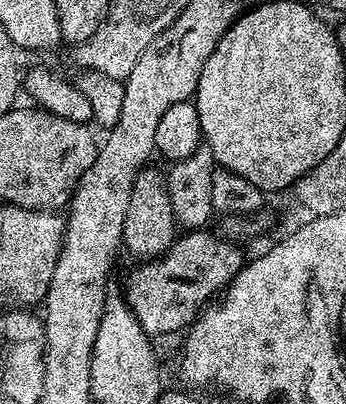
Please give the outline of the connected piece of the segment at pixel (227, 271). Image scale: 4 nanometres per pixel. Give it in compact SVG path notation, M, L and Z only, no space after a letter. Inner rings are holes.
M193 228L182 233L160 258L142 261L130 272L123 301L146 334L156 336L184 331L194 321L195 311L216 299L245 265L247 258L241 255L242 247L211 231Z

